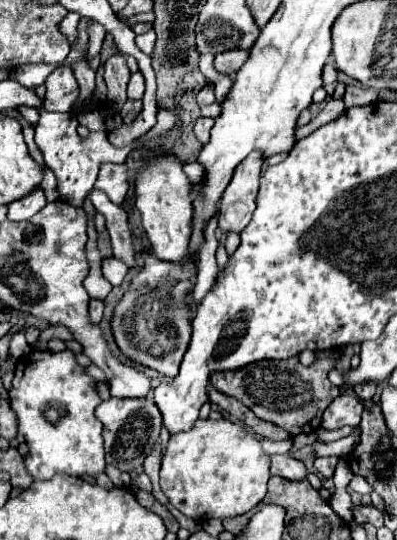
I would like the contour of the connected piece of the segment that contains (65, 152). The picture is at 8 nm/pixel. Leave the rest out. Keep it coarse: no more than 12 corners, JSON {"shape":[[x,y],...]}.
{"shape":[[45,112],[35,124],[57,192],[83,206],[99,164],[123,162],[129,148],[105,132],[79,140],[77,118]]}

